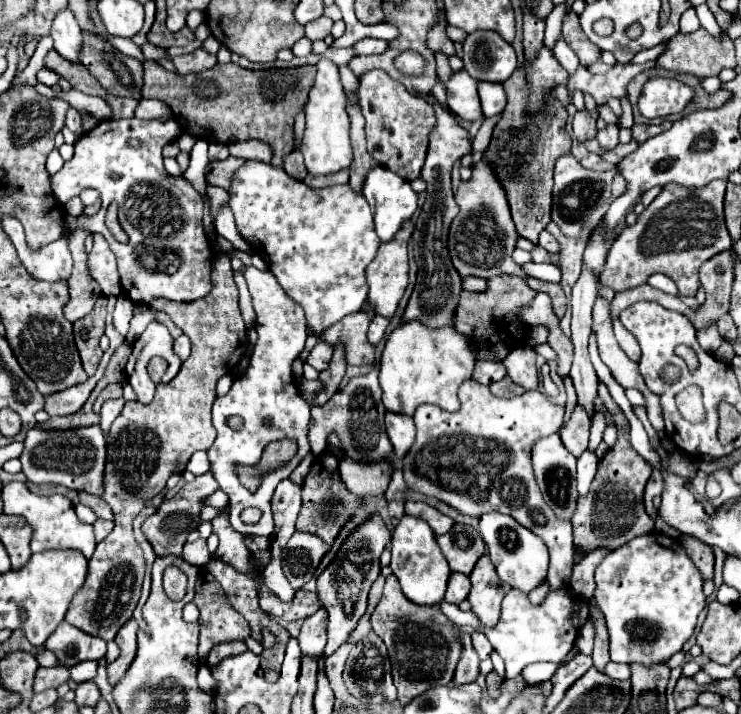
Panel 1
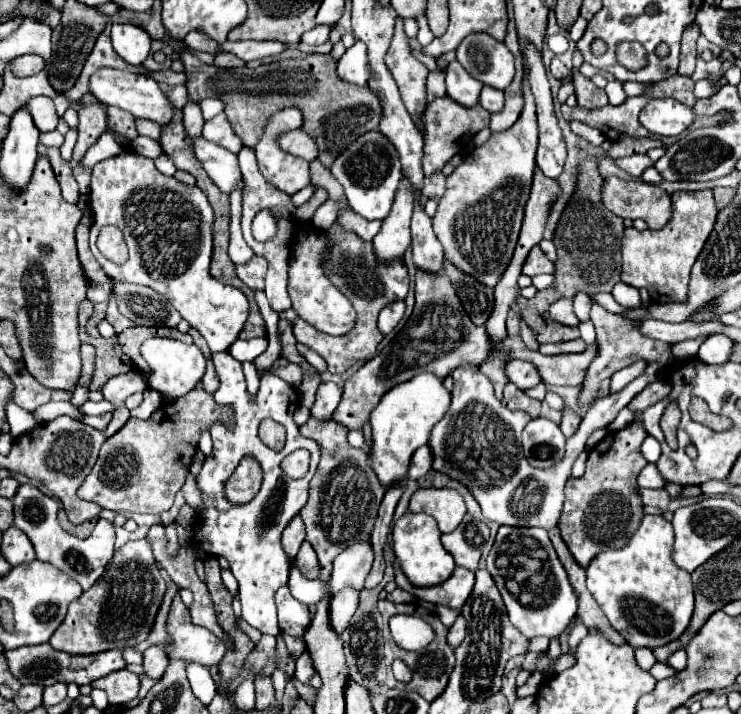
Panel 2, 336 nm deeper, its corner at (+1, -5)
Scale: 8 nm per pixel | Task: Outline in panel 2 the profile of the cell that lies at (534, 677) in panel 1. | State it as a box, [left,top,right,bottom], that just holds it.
[587,514,693,648]

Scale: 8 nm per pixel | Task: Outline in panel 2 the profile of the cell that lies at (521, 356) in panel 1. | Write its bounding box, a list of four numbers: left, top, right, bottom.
[507,360,541,390]

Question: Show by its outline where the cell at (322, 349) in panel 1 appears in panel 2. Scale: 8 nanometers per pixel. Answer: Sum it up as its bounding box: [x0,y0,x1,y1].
[311,382,341,420]

